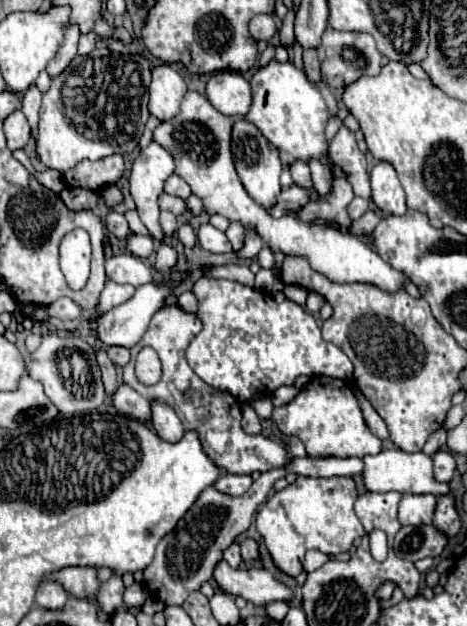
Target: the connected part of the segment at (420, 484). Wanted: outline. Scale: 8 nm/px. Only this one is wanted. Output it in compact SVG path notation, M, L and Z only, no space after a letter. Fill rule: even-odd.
M384 449L378 455L364 457L364 481L368 491L386 493L386 491L398 491L398 493L430 493L430 495L446 495L450 493L448 483L436 481L432 473L432 457L418 451L418 453L404 453L402 449Z

